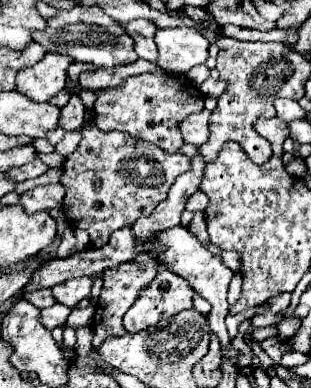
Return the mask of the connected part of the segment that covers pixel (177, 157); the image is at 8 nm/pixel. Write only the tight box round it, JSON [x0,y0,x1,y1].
[60,123,190,247]

